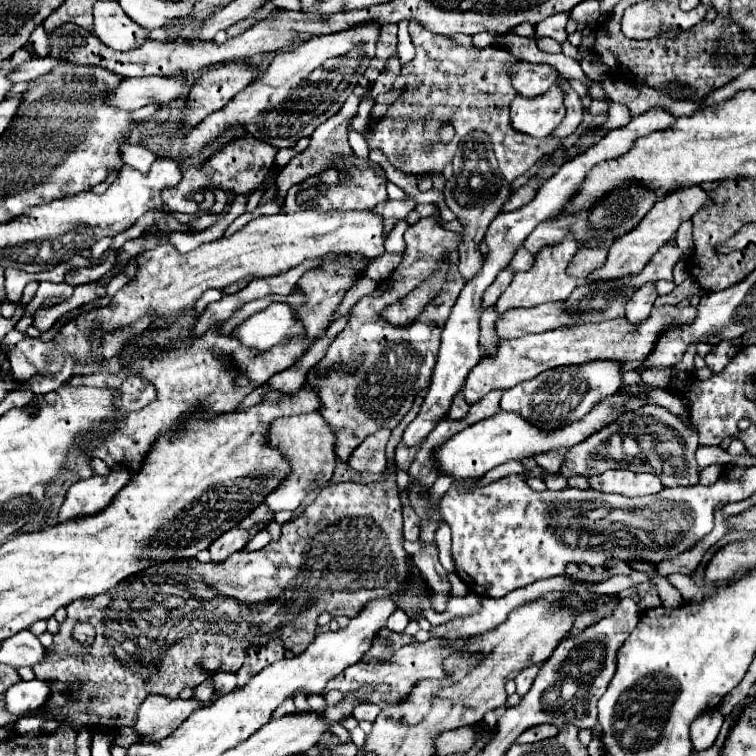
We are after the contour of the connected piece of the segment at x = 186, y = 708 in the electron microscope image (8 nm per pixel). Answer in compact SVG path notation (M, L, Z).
M149 694L137 710L133 730L139 732L141 742L155 742L169 736L183 720L199 706L197 700L167 698L161 694Z

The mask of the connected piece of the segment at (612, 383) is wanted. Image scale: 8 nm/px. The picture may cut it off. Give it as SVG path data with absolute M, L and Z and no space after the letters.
M597 360L577 366L559 366L541 372L537 378L521 382L501 396L501 408L507 412L517 412L527 422L545 432L563 428L565 424L577 422L587 416L597 402L605 396L613 396L621 386L621 366L611 360Z

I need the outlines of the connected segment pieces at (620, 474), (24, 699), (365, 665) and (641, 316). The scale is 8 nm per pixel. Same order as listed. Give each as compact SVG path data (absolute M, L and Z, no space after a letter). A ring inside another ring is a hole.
M625 468L619 470L607 470L599 476L589 478L589 486L601 492L617 492L623 496L645 496L645 494L657 494L663 486L655 474L643 474L643 472L631 472Z
M35 678L31 682L17 682L5 694L5 708L15 716L27 714L37 706L45 704L47 696L49 696L49 684L45 684L45 680ZM35 692L39 692L39 698L35 696Z
M431 634L427 642L413 642L413 644L403 646L401 652L397 652L387 662L379 662L379 660L365 662L365 660L361 660L357 664L351 664L349 668L345 668L345 672L341 672L341 676L333 678L321 694L329 692L333 688L345 694L345 692L355 692L361 684L375 684L377 690L373 692L373 696L369 698L369 702L375 702L381 708L389 708L389 706L405 700L405 696L409 696L409 692L417 686L419 680L425 680L425 678L445 678L445 676L449 676L449 674L445 674L443 662L449 656L459 656L467 644L469 644L469 638L449 640L449 638L439 638L439 636Z
M653 282L641 286L631 296L631 300L627 302L627 318L629 318L629 324L641 324L641 320L647 320L649 318L649 312L653 310L655 298L657 298L657 294L655 294Z

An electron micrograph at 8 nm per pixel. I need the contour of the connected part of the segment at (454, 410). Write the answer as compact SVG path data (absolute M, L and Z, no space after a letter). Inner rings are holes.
M457 394L457 396L453 398L451 410L449 410L449 418L463 418L463 416L467 416L469 408L471 408L471 406L467 404L467 400L465 400L461 394Z

